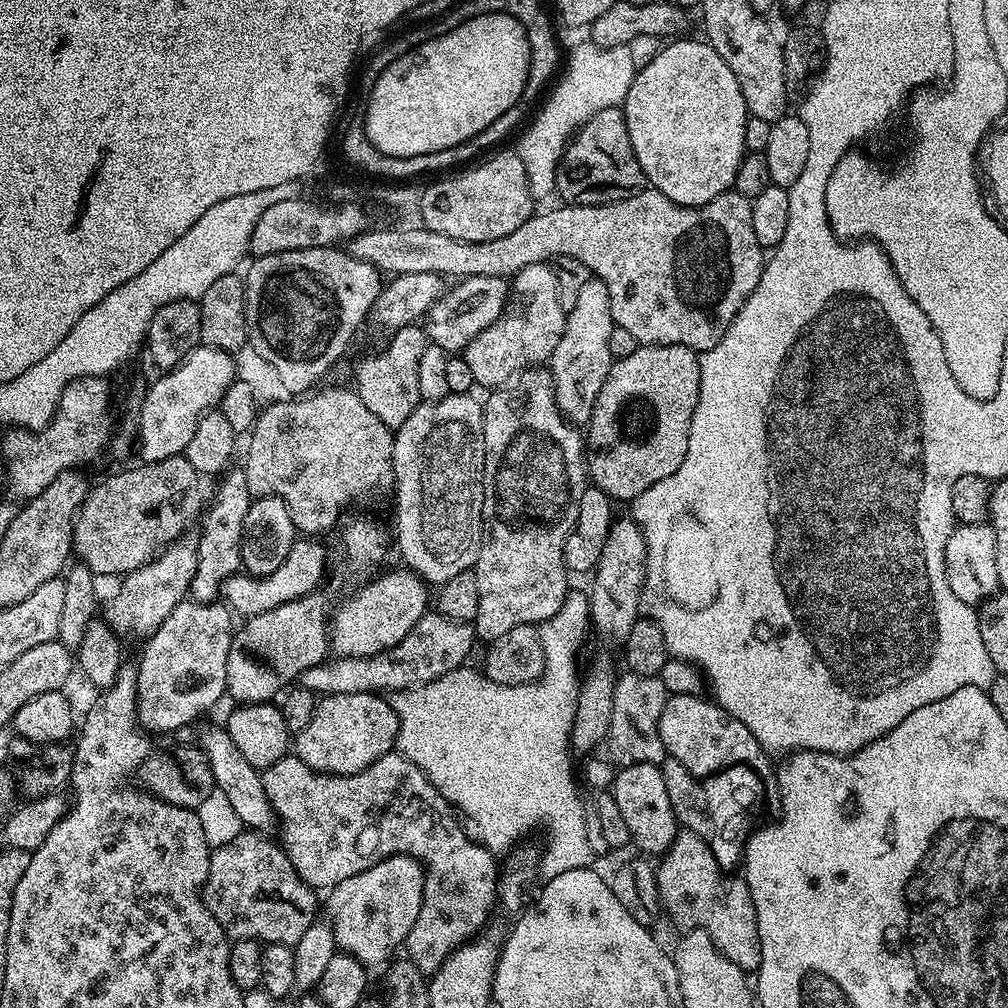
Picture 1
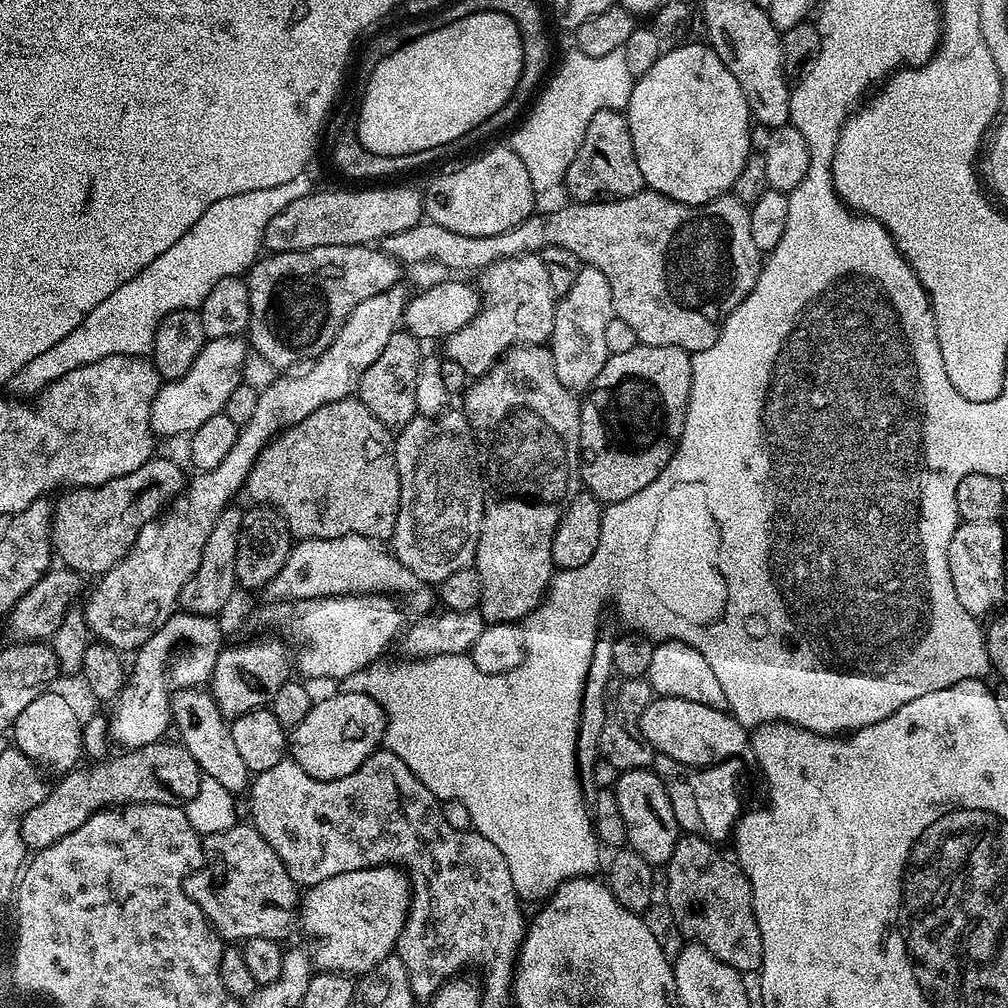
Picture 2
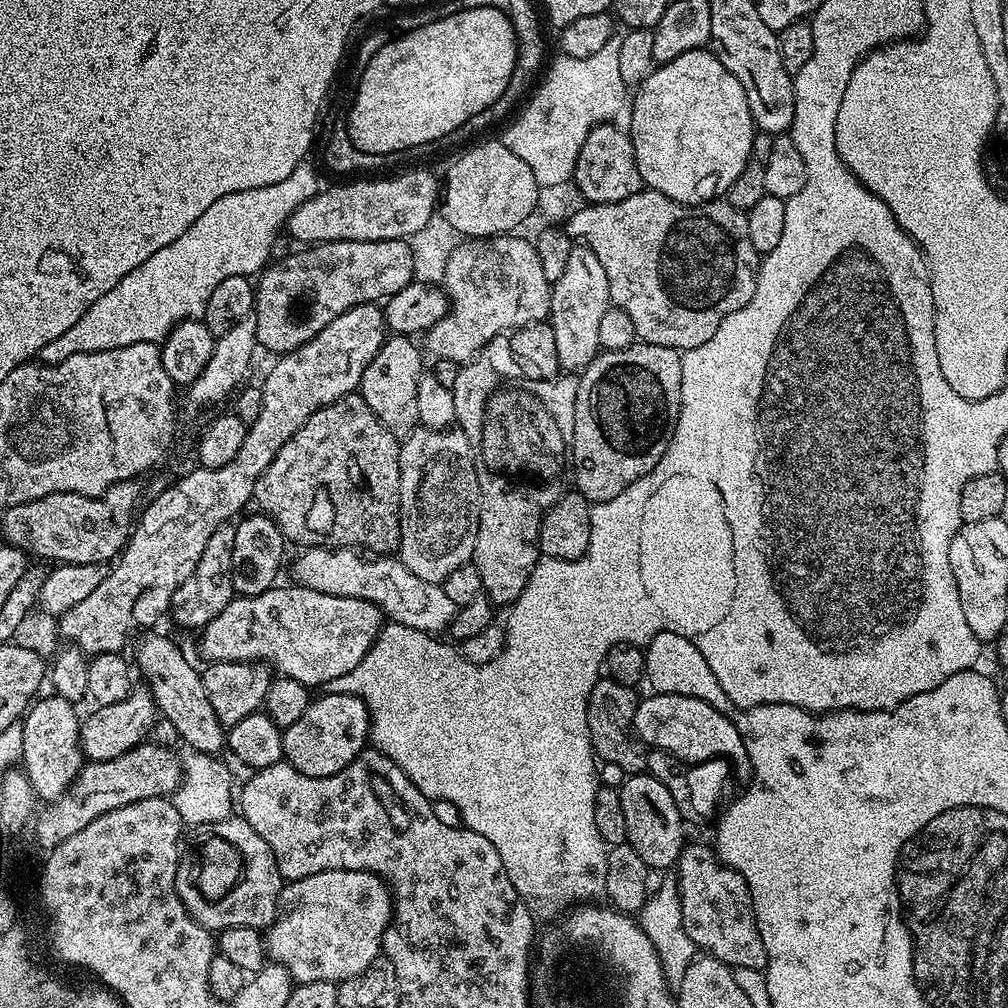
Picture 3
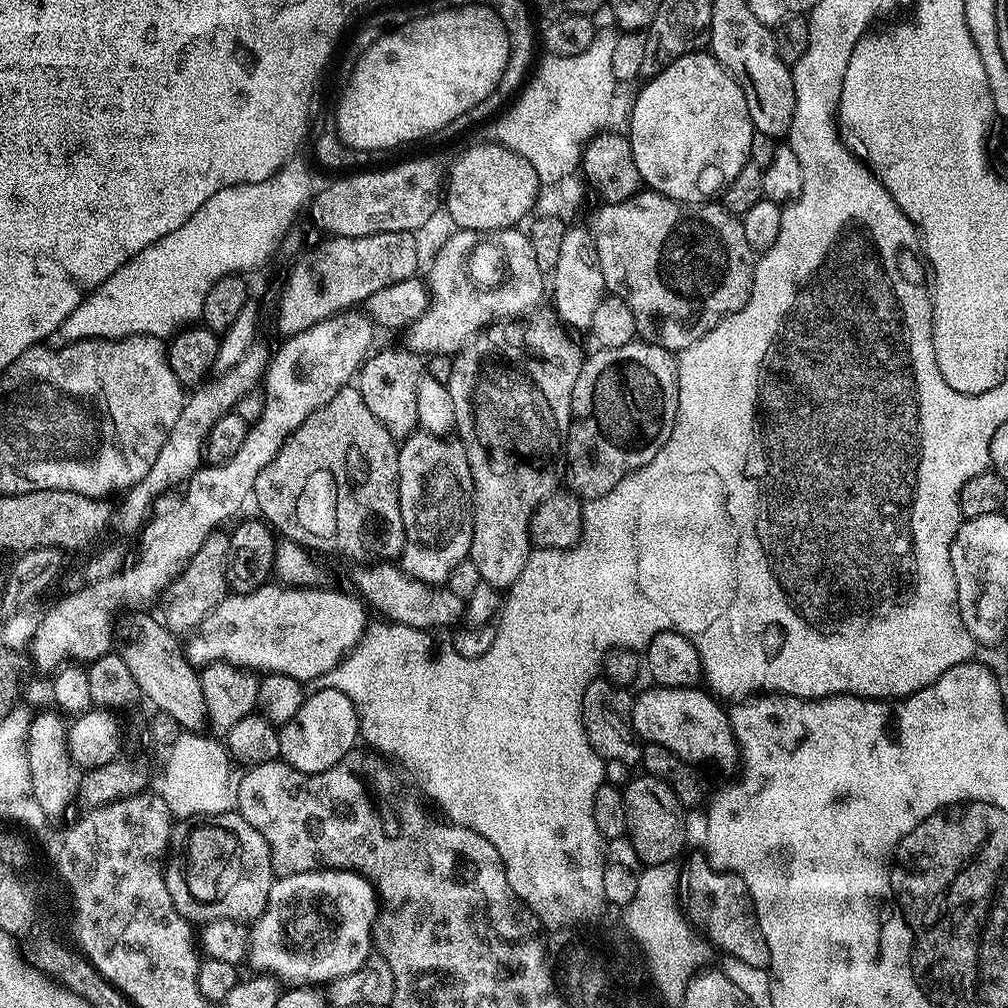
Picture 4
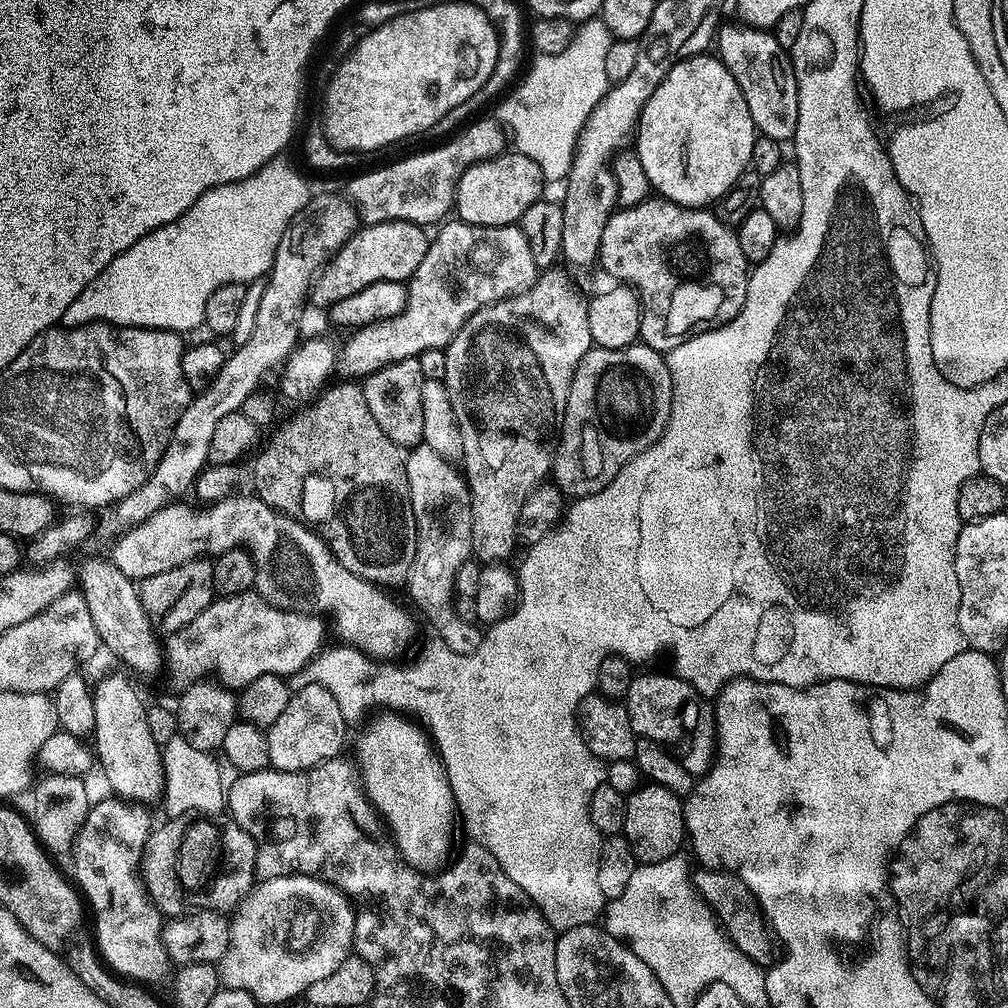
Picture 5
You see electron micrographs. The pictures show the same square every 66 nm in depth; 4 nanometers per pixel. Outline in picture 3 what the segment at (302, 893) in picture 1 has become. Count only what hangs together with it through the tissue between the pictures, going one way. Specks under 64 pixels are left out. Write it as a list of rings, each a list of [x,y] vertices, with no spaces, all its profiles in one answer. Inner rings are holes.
[[[252,827],[248,829],[248,848],[244,848],[244,852],[248,852],[249,876],[248,881],[244,882],[244,904],[240,904],[240,900],[236,900],[236,908],[240,908],[240,916],[212,916],[212,908],[208,908],[208,904],[200,904],[200,900],[196,900],[193,881],[189,877],[188,879],[184,877],[184,874],[177,875],[176,893],[183,905],[186,906],[190,916],[208,931],[221,932],[230,928],[262,930],[275,920],[284,879],[278,870],[277,860],[270,850],[270,846],[267,845],[264,838],[256,840],[257,834],[258,832],[254,831]]]

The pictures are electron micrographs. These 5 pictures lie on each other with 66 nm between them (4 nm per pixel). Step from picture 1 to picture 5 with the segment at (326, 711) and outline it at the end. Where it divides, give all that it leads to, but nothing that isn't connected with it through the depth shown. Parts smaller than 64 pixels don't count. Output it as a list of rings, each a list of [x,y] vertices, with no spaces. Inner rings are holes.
[[[308,684],[292,692],[286,710],[266,731],[271,767],[278,772],[305,772],[345,751],[344,735],[350,732],[350,725],[342,718],[338,698],[330,690],[321,684]]]

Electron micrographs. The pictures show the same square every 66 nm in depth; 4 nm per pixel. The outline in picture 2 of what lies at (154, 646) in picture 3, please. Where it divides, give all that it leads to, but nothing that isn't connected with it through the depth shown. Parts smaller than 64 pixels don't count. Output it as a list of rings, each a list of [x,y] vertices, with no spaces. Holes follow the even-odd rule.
[[[187,686],[180,693],[172,696],[172,724],[180,731],[179,743],[198,762],[201,773],[204,776],[214,778],[226,786],[233,794],[247,789],[250,784],[250,773],[246,762],[242,762],[241,756],[234,743],[232,725],[220,712],[216,701],[212,699],[207,691],[196,686]]]

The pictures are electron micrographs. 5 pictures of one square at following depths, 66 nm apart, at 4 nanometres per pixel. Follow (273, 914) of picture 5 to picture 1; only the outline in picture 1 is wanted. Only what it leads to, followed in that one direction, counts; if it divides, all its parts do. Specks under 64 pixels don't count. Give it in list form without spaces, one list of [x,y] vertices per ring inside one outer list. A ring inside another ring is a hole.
[[[391,856],[362,874],[354,874],[354,878],[346,878],[329,892],[327,919],[336,935],[337,949],[356,956],[366,966],[383,965],[397,955],[396,947],[407,941],[414,922],[418,922],[424,866],[412,856]]]

